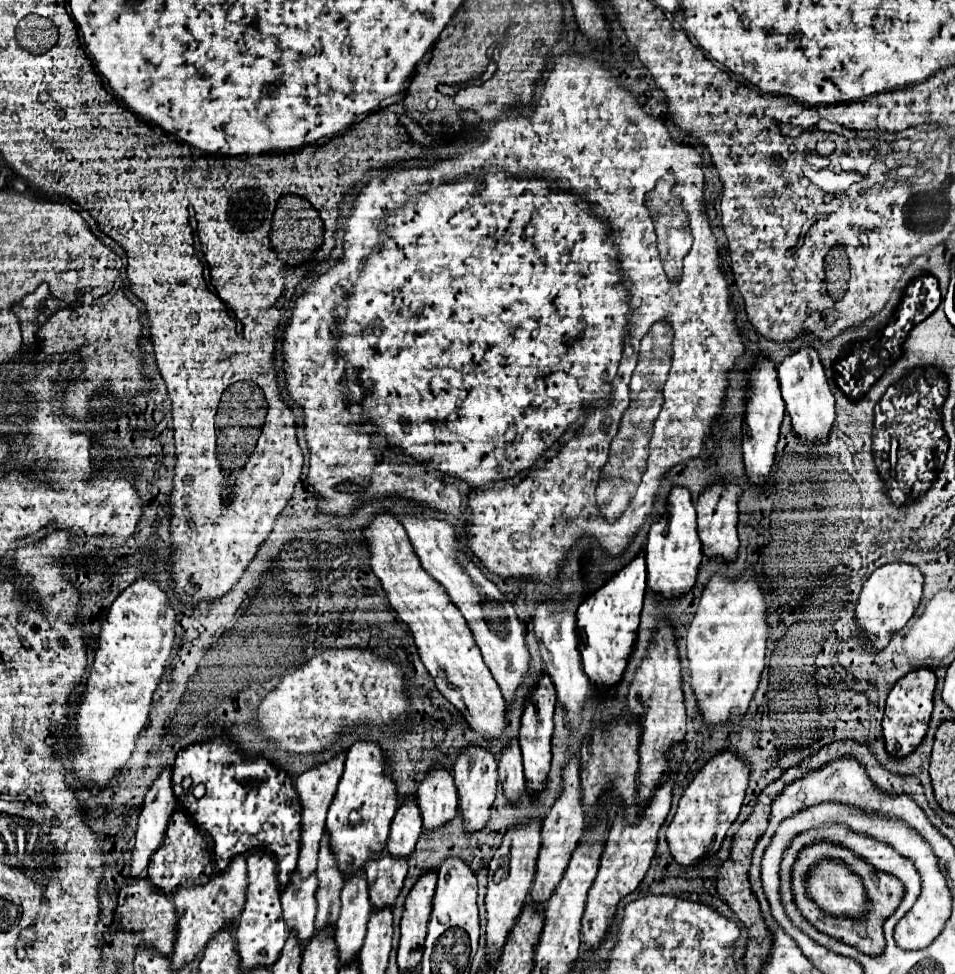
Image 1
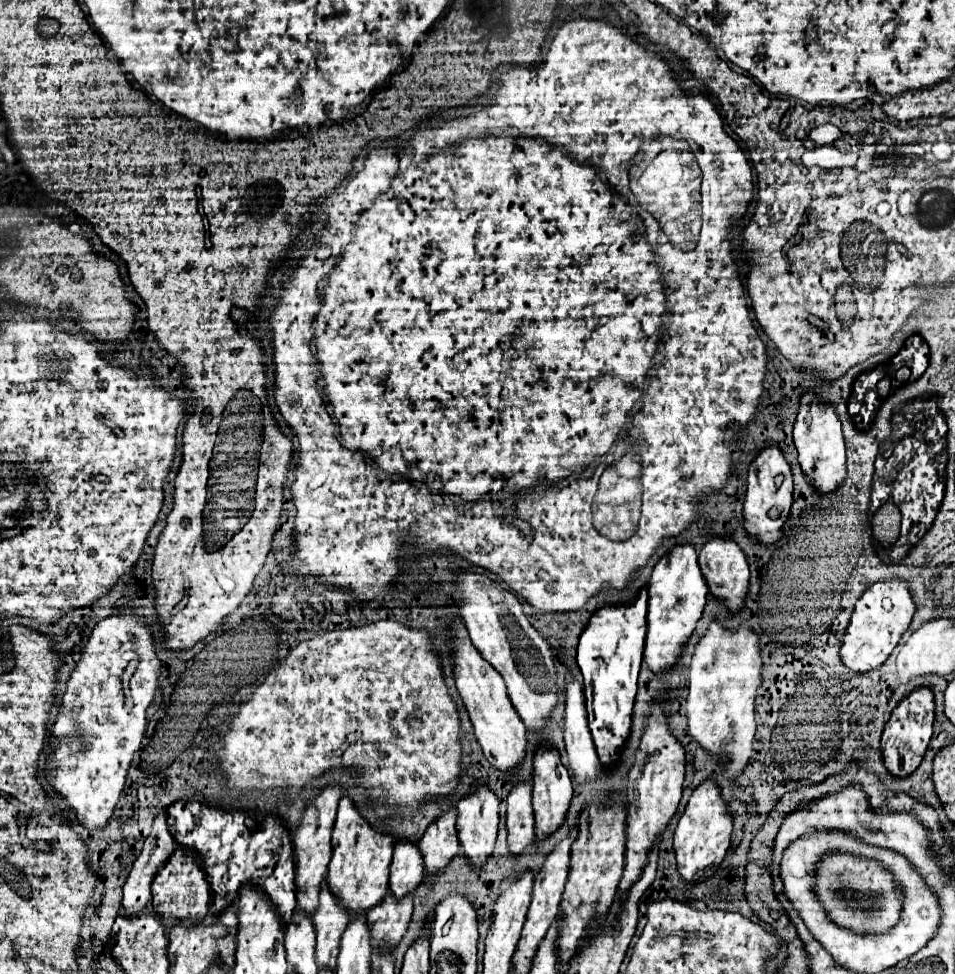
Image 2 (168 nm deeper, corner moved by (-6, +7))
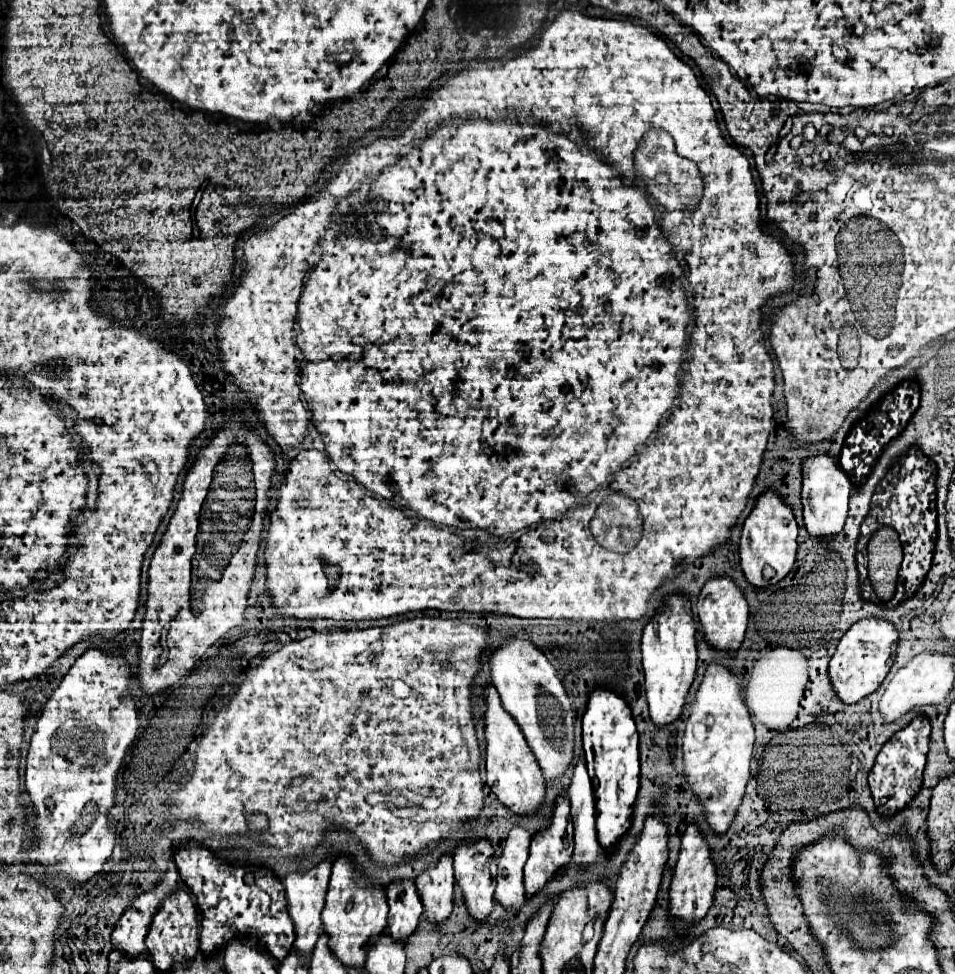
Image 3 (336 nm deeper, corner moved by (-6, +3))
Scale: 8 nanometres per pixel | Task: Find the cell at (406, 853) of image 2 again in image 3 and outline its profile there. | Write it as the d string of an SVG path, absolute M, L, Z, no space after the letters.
M413 879L393 881L387 889L389 901L389 935L393 939L407 939L423 913L423 905L419 901L417 887Z

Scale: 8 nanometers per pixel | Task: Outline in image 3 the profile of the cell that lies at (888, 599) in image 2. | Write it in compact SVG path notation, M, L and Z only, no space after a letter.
M865 617L853 623L847 633L841 637L837 651L829 663L829 675L835 693L845 703L855 703L861 697L873 693L881 681L887 677L893 661L895 661L895 649L899 643L899 631L891 621L881 617Z

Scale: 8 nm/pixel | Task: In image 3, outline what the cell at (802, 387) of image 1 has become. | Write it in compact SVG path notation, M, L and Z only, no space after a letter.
M815 453L803 459L803 517L805 527L815 537L837 535L843 529L847 519L847 503L851 493L851 481L843 469L839 469L839 461L829 453Z

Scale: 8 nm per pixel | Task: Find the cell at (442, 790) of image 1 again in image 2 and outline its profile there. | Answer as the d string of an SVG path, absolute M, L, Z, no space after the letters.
M449 807L443 817L429 825L423 839L419 841L419 851L423 853L423 867L429 877L441 873L453 857L459 855L459 839L455 833L455 807Z

